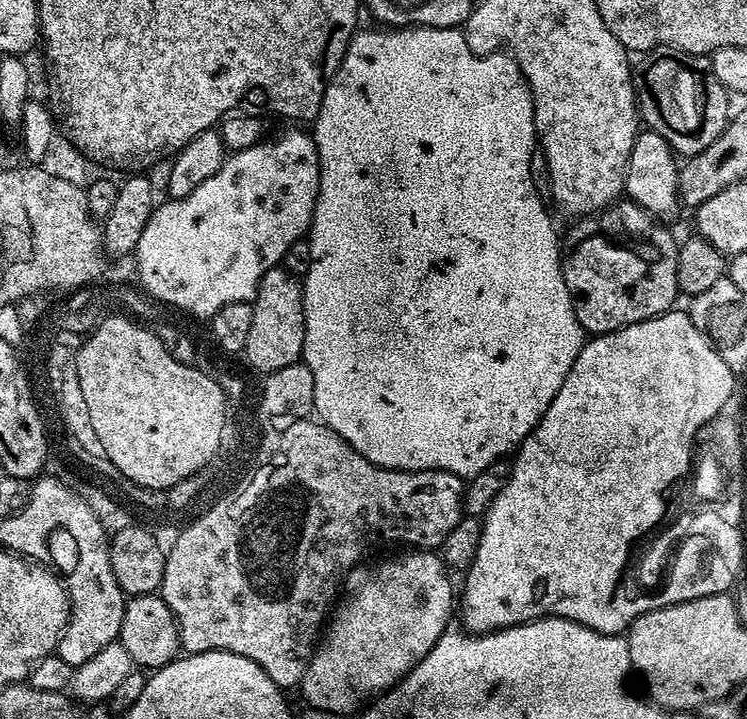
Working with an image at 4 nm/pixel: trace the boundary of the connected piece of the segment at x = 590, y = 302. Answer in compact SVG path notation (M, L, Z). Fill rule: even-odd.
M624 198L607 208L575 221L576 225L562 240L564 277L572 295L572 305L585 333L616 332L643 320L663 316L678 297L678 240L675 240L661 221L631 199Z

